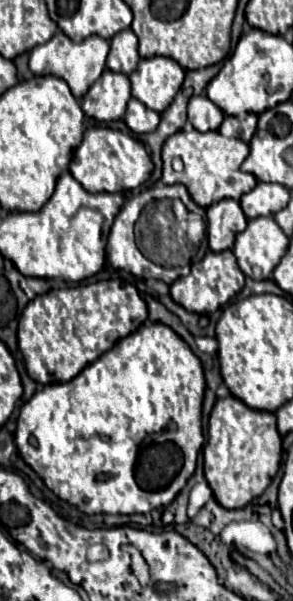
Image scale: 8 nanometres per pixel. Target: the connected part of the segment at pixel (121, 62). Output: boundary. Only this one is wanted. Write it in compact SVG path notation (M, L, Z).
M131 29L119 31L111 39L111 51L107 57L107 67L117 73L129 75L137 63L139 63L139 51L137 51L137 37Z

